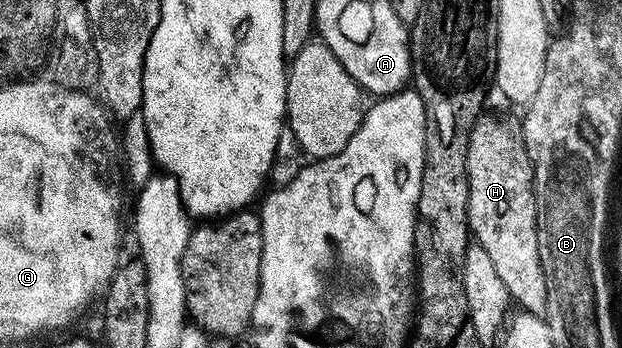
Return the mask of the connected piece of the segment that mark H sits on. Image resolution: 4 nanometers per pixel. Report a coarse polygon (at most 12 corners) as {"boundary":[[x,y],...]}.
{"boundary":[[484,113],[467,224],[516,307],[542,315],[535,169],[516,118]]}

